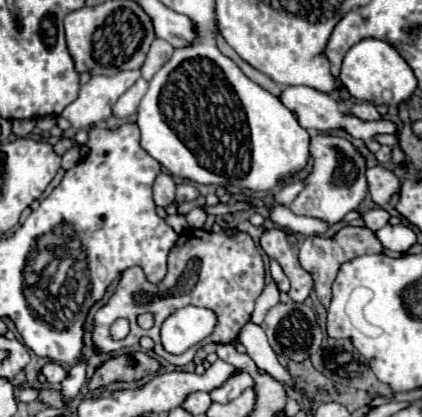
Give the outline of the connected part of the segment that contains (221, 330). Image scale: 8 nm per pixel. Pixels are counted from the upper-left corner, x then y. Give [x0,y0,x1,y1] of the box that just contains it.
[94,228,264,366]

